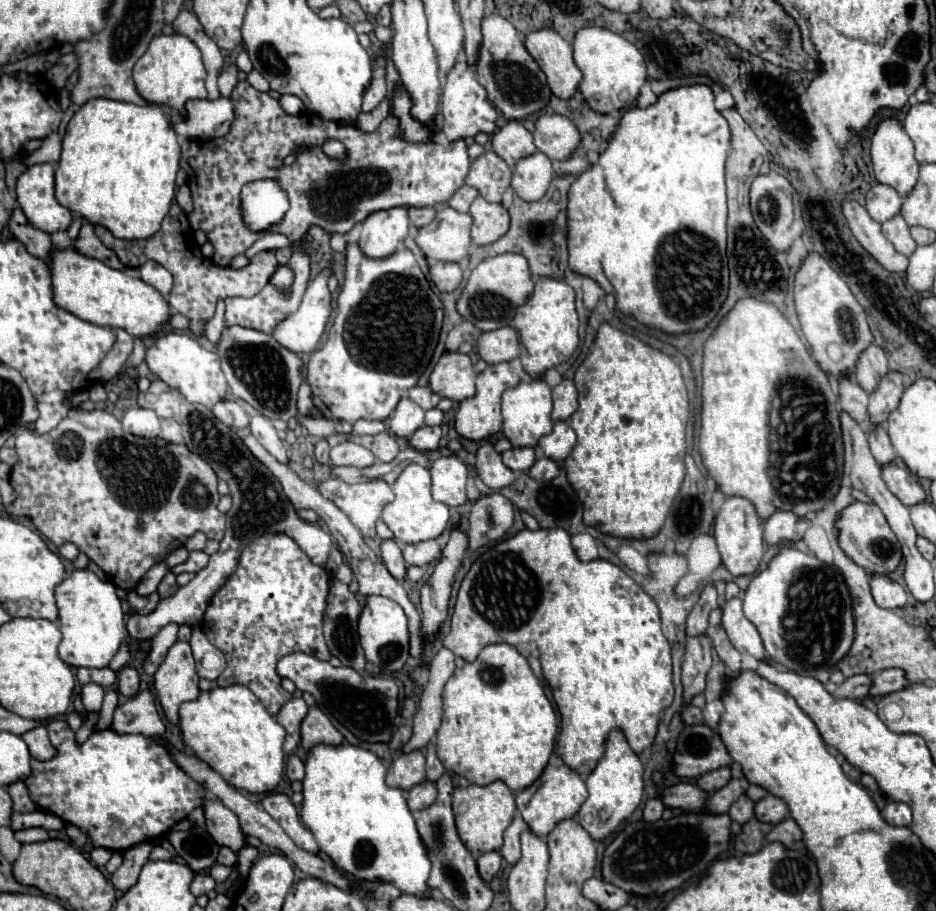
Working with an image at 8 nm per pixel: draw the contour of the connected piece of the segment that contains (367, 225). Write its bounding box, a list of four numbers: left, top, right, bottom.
[359,206,407,258]

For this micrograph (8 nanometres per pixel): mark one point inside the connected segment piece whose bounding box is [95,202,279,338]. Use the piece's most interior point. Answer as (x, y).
(199, 283)

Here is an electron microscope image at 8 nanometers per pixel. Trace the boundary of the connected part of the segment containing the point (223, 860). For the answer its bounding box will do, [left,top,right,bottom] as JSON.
[217,846,237,866]

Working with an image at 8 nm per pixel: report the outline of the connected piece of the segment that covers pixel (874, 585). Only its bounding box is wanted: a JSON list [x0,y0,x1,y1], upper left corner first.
[871,576,907,610]

